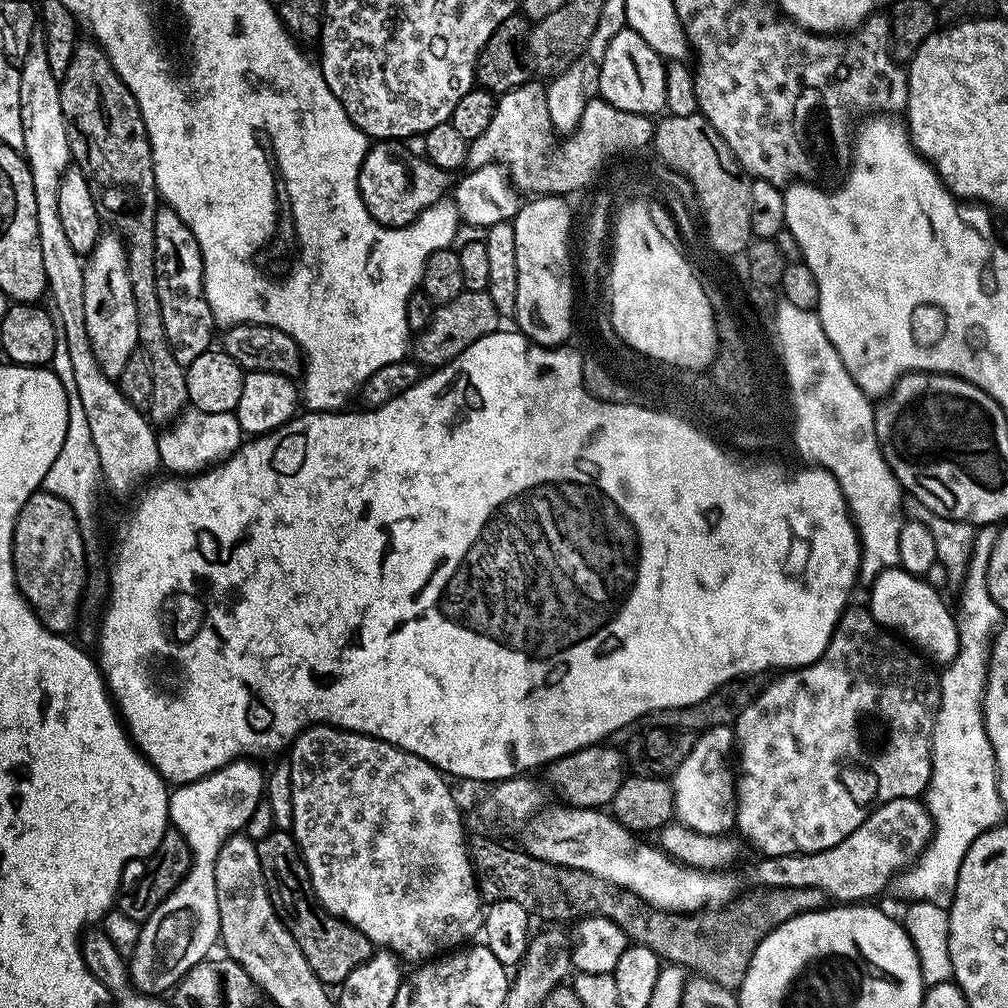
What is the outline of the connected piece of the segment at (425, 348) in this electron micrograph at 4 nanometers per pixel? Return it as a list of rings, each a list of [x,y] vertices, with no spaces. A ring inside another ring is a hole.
[[[465,291],[458,294],[450,302],[439,305],[432,313],[432,321],[421,332],[415,333],[410,344],[410,356],[425,369],[439,368],[440,365],[458,358],[466,346],[478,342],[478,338],[486,338],[486,334],[501,331],[502,317],[498,306],[494,306],[494,298],[486,292]]]

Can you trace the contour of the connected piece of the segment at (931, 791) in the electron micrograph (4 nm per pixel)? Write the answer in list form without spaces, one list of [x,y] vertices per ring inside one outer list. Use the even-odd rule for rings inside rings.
[[[986,524],[976,528],[976,537],[973,540],[972,557],[969,559],[969,566],[965,572],[964,584],[958,591],[960,597],[960,609],[955,609],[956,629],[958,630],[958,654],[946,667],[939,673],[938,683],[940,686],[940,707],[936,710],[936,721],[932,727],[932,773],[930,774],[930,782],[922,793],[922,799],[928,806],[928,813],[932,819],[932,840],[924,847],[924,853],[921,854],[913,864],[908,865],[894,881],[894,889],[898,895],[904,899],[904,902],[915,902],[917,900],[925,900],[939,908],[948,908],[951,905],[954,894],[956,893],[956,883],[958,882],[958,870],[962,866],[962,858],[966,858],[966,850],[970,850],[970,846],[974,842],[974,838],[978,838],[986,830],[997,827],[1005,819],[1005,809],[1000,802],[1000,791],[998,790],[998,782],[996,780],[996,759],[994,758],[994,750],[990,746],[990,738],[986,734],[986,726],[984,725],[984,690],[988,686],[988,654],[992,650],[992,638],[996,634],[997,628],[1002,623],[1002,613],[998,602],[994,602],[994,598],[990,598],[990,586],[988,585],[988,563],[990,562],[990,552],[994,550],[994,542],[998,542],[998,534],[1000,528],[995,524]]]

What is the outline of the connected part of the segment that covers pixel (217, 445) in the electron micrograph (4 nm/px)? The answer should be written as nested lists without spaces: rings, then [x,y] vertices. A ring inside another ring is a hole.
[[[189,406],[171,424],[159,429],[156,441],[160,468],[168,471],[165,473],[175,474],[180,478],[206,472],[209,468],[230,459],[240,449],[245,436],[235,412],[206,414],[206,410]]]

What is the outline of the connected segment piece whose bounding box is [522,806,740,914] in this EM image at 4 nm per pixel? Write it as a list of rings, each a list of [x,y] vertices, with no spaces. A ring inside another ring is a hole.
[[[544,806],[535,816],[523,825],[524,841],[522,847],[525,852],[534,858],[545,860],[551,864],[561,864],[567,868],[586,870],[590,874],[598,874],[598,878],[606,878],[606,882],[614,882],[630,890],[634,895],[641,896],[654,908],[662,912],[675,912],[677,914],[693,913],[713,906],[726,906],[737,899],[740,886],[738,877],[734,873],[722,870],[701,870],[679,864],[678,861],[665,854],[655,843],[647,844],[647,839],[641,838],[635,832],[629,832],[616,817],[604,810],[595,808],[576,808],[561,806],[562,808],[549,808]]]

